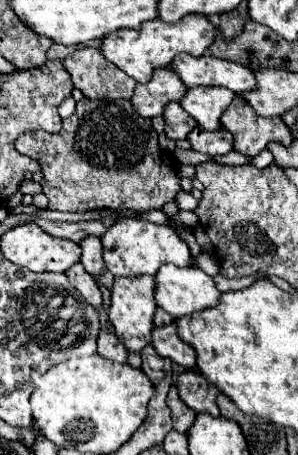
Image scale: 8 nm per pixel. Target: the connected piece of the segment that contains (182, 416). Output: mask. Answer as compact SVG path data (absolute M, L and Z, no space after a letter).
M172 385L170 393L168 393L168 399L166 399L168 407L172 409L172 423L174 423L174 431L180 431L180 433L186 433L190 427L192 427L192 421L196 417L196 413L192 409L188 409L180 397L178 397L178 391L176 387Z

